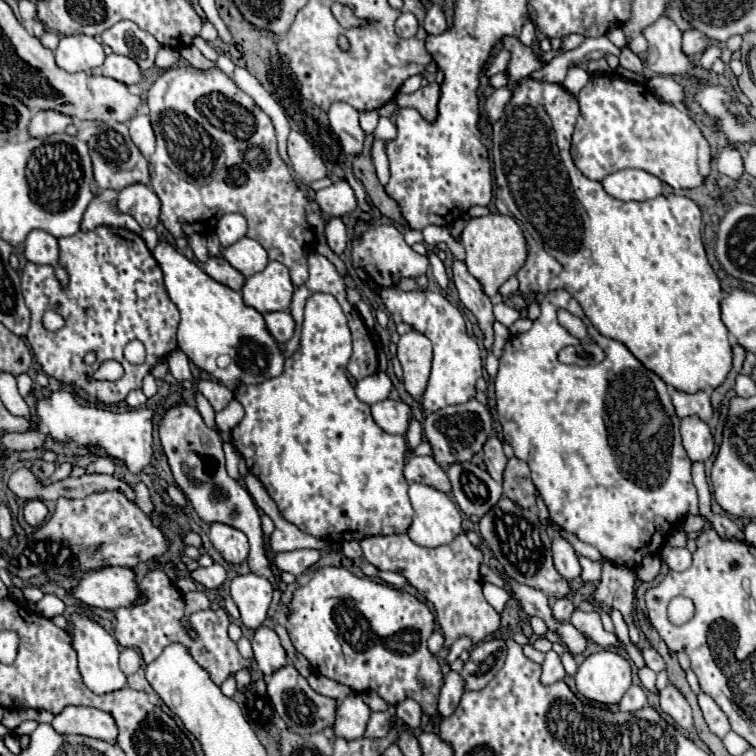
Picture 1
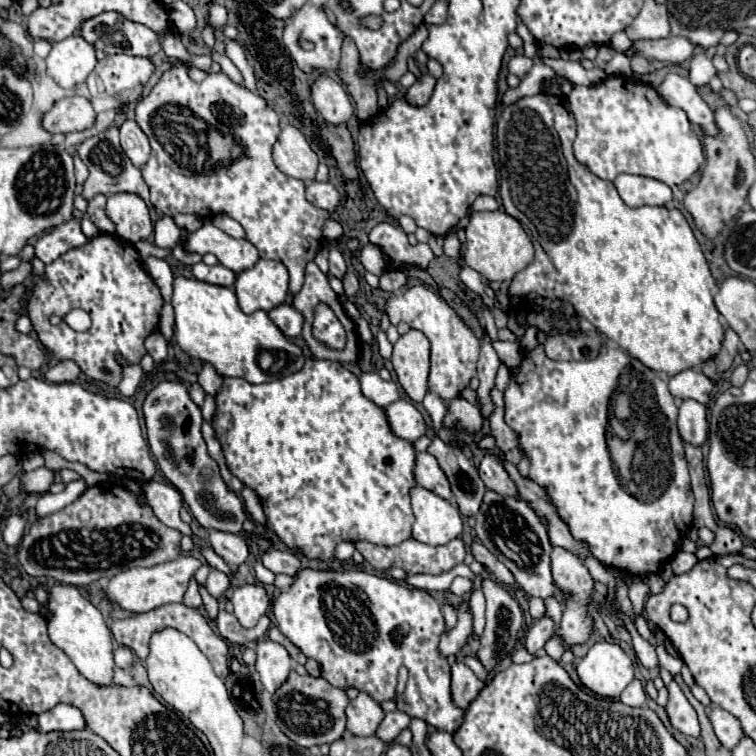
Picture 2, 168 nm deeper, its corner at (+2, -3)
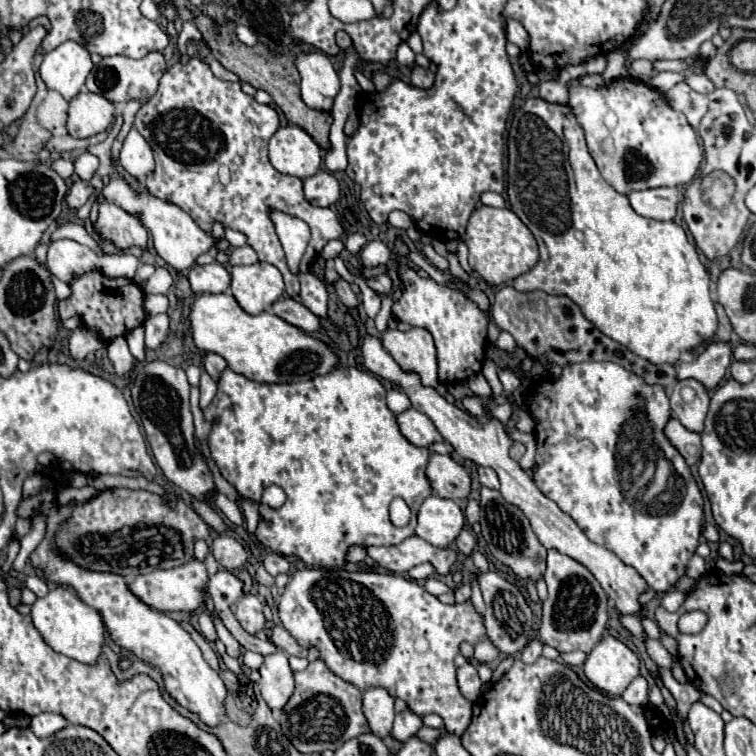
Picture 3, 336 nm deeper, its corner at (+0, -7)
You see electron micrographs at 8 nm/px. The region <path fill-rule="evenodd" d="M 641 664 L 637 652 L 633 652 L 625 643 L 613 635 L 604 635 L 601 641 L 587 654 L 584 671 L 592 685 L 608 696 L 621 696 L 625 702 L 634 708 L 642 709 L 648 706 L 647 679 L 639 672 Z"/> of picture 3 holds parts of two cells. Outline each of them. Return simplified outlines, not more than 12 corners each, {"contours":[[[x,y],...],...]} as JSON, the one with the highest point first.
{"contours":[[[613,635],[587,654],[592,685],[620,696],[639,676],[640,657]],[[639,675],[620,696],[632,707],[648,706],[647,679]]]}

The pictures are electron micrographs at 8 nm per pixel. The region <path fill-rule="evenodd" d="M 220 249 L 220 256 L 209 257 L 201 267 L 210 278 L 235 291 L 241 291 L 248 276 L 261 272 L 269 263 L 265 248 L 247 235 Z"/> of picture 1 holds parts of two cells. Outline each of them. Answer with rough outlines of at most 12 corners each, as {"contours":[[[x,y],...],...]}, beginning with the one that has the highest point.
{"contours":[[[245,235],[227,247],[223,258],[245,276],[269,263],[257,240]],[[223,255],[201,264],[210,278],[241,291],[245,276]]]}

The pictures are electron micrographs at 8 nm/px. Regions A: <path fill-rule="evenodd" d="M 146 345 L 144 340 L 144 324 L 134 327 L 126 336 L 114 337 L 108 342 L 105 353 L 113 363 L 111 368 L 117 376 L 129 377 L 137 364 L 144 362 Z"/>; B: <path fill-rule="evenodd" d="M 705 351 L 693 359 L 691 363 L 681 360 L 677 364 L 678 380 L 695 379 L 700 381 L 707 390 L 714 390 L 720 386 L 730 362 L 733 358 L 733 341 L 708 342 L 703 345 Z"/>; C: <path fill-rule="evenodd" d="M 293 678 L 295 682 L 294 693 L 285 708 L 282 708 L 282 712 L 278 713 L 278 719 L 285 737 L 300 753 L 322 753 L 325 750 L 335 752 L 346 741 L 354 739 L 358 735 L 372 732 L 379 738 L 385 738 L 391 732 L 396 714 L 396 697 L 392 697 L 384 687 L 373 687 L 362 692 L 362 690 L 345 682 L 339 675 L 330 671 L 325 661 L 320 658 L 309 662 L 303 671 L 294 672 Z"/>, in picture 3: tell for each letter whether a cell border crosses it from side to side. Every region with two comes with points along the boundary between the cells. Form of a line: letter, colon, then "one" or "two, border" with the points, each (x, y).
A: two, border (126, 336), (125, 340), (129, 352), (136, 362)
B: one
C: two, border (363, 692), (361, 694), (361, 710), (370, 731)

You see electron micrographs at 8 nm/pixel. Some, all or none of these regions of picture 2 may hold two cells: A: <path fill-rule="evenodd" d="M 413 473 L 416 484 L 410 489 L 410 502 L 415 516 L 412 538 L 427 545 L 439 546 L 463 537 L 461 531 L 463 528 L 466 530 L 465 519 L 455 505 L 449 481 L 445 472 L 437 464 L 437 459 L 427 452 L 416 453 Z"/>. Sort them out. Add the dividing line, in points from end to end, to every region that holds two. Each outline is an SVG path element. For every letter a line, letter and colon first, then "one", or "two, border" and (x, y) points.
A: two, border (416, 484), (424, 486), (454, 504)

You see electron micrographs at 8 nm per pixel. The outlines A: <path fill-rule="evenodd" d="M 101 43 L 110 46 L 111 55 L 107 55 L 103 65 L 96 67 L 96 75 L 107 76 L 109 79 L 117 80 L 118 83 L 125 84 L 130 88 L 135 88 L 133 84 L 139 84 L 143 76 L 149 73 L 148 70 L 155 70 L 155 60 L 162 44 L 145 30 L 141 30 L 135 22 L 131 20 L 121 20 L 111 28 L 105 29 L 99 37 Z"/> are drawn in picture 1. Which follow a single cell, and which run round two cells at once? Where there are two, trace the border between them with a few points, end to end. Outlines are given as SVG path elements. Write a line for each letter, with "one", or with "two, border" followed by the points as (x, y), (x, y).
A: two, border (113, 53), (128, 55), (146, 72)

